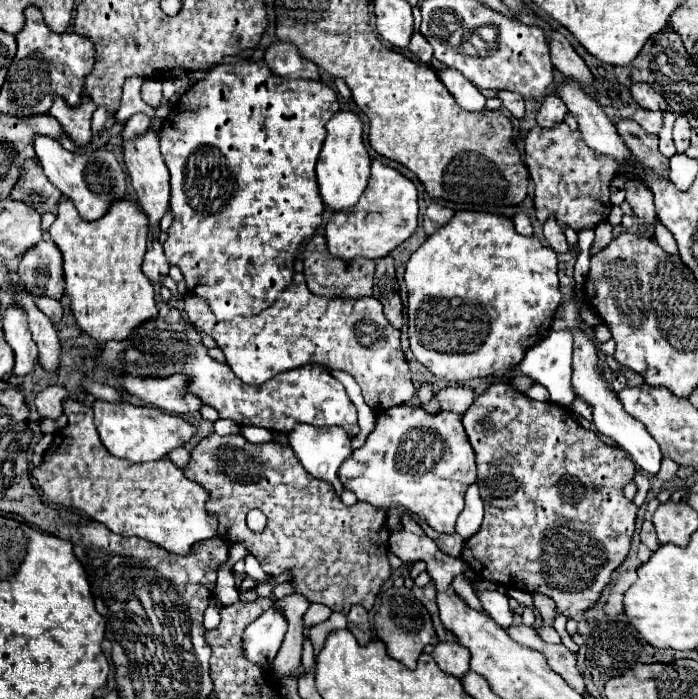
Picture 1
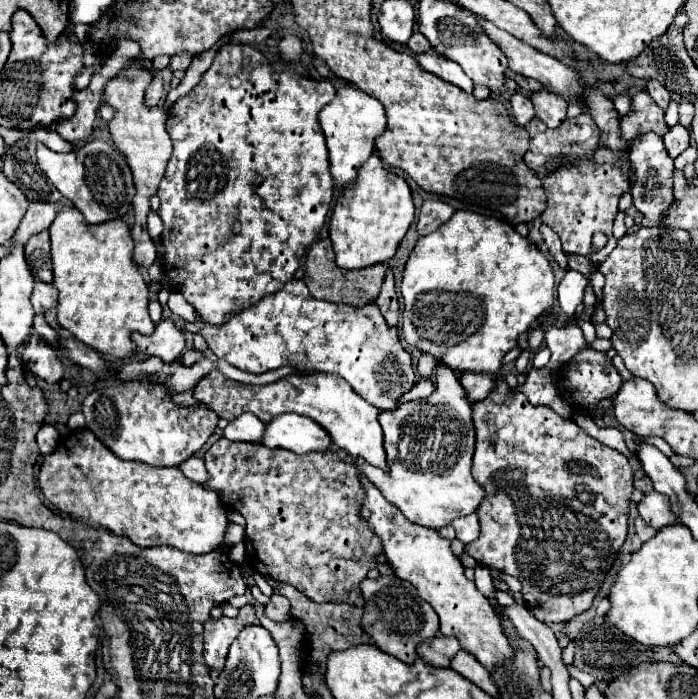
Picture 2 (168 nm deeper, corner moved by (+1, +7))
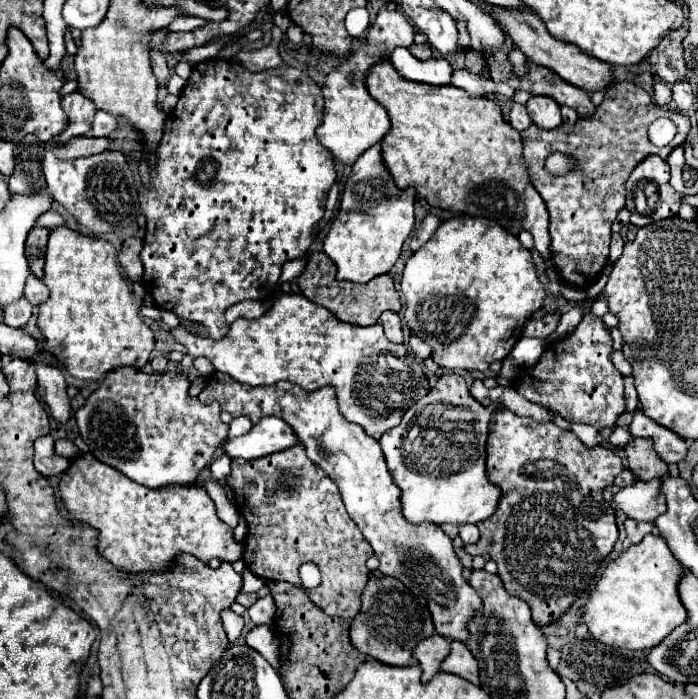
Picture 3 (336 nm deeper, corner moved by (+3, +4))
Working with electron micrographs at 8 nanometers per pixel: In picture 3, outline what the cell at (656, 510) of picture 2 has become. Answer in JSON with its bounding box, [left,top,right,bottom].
[613,480,665,522]

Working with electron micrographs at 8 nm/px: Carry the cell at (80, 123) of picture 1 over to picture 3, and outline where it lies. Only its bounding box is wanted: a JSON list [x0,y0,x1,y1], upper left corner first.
[57,92,97,142]

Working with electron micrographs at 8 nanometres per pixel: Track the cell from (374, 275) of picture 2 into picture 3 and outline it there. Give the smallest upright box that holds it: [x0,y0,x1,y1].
[297,252,401,326]

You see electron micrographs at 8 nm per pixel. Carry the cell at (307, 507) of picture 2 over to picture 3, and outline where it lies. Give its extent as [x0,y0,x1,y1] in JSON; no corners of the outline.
[227,444,373,618]

